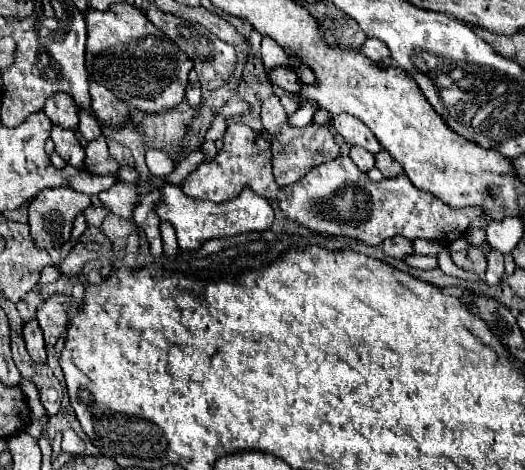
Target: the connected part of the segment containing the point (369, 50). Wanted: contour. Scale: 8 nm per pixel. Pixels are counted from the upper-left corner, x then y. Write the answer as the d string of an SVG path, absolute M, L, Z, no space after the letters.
M367 39L363 43L363 47L361 47L361 53L365 57L369 57L373 63L379 63L379 61L383 61L383 59L389 57L387 45L383 45L383 41L379 41L379 39Z

